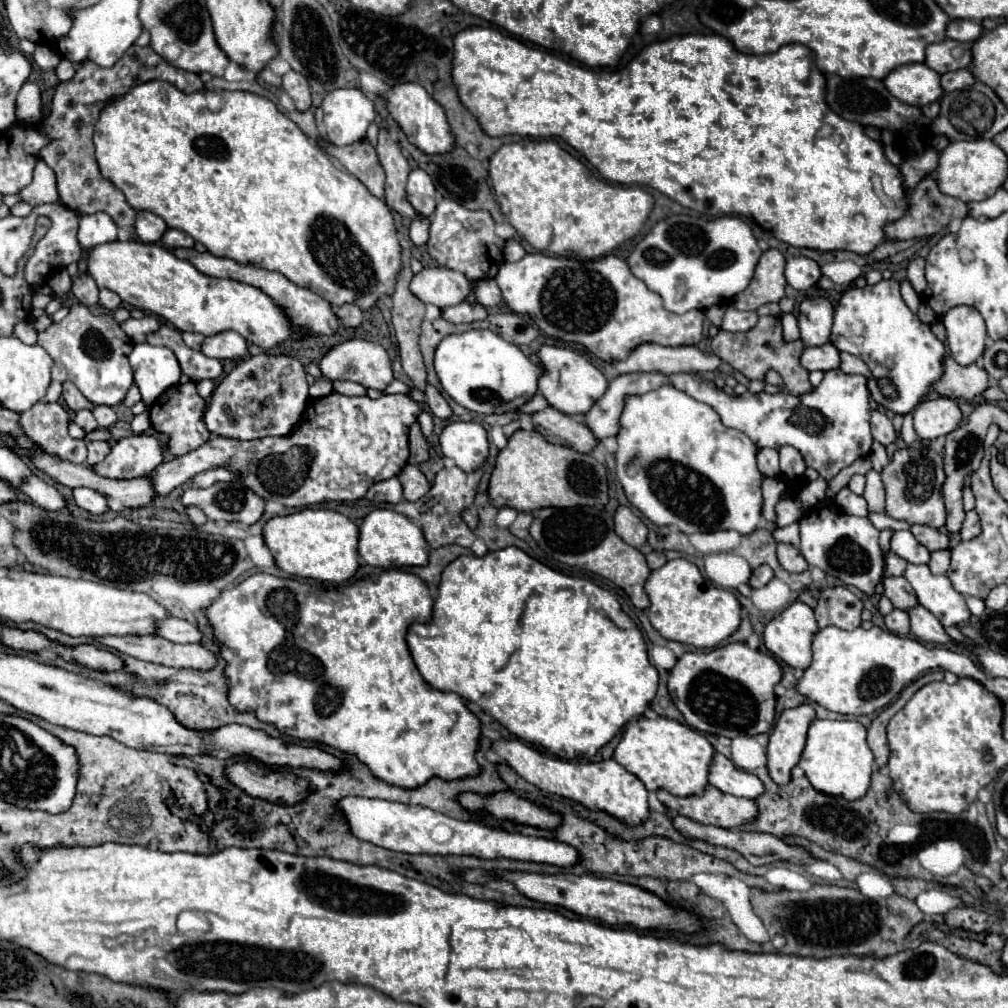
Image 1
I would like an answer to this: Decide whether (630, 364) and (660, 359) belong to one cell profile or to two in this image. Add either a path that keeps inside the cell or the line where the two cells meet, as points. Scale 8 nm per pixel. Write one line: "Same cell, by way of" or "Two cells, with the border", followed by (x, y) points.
Same cell, by way of (644, 355)

